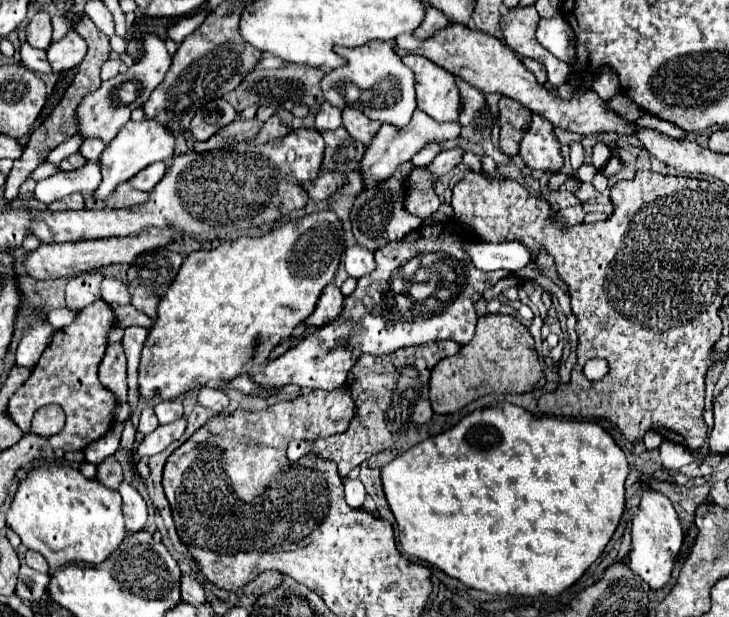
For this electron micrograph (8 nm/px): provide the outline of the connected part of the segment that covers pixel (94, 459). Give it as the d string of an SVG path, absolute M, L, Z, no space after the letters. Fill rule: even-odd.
M115 424L113 430L109 430L109 434L105 434L103 438L99 438L97 442L91 442L91 444L83 450L85 462L99 464L101 460L105 460L105 458L109 458L111 454L115 454L115 450L119 448L121 432L123 432L123 424Z

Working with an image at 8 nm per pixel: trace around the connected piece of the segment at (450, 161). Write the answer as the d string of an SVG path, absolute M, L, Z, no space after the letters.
M461 146L453 148L453 150L445 150L445 152L439 152L439 154L437 154L437 158L431 162L429 170L435 174L435 178L439 178L439 176L447 174L451 168L455 168L455 166L461 162L463 154L465 154L465 150L463 150Z

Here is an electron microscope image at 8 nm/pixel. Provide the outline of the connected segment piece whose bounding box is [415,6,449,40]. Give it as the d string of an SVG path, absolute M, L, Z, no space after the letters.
M429 6L429 8L427 8L427 14L425 14L423 22L421 22L421 26L415 30L415 36L417 36L419 40L425 40L425 38L433 36L435 30L445 28L447 24L449 24L449 18L447 18L441 10Z

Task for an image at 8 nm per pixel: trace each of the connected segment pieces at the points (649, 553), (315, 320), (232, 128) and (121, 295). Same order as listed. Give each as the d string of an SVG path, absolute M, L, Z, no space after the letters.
M653 488L645 490L639 504L639 512L633 518L633 542L627 554L627 566L633 570L633 574L643 578L653 590L659 590L671 578L671 570L679 556L681 544L683 544L683 528L679 524L671 500L659 490Z
M327 284L325 290L323 290L323 294L321 294L321 300L317 302L315 312L305 322L309 326L329 324L331 320L335 320L341 314L343 300L345 300L345 296L341 294L341 290L335 284Z
M257 118L253 120L235 120L229 126L225 126L225 130L219 130L217 134L213 134L213 138L205 140L205 142L195 142L195 152L205 152L205 150L215 150L215 148L223 148L235 142L245 142L247 138L253 138L259 130L261 130L261 122Z
M103 280L103 286L101 286L101 296L107 304L129 304L129 290L125 286L125 282L121 280Z

